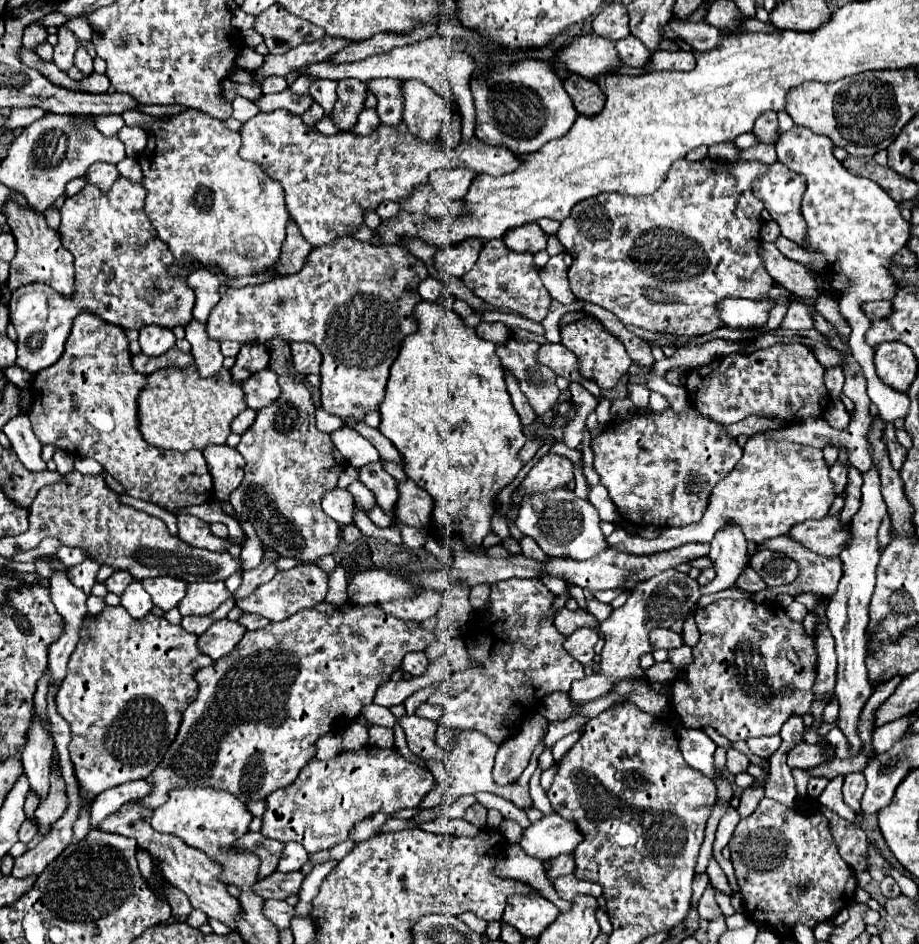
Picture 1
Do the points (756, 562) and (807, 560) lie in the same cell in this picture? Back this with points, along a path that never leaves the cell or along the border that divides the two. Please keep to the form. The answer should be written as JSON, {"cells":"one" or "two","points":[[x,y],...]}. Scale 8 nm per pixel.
{"cells":"two","points":[[756,552],[770,549],[793,558],[799,564],[799,576],[795,582],[790,584]]}

